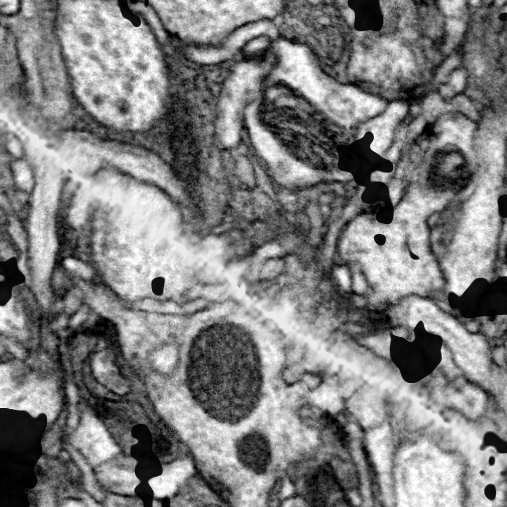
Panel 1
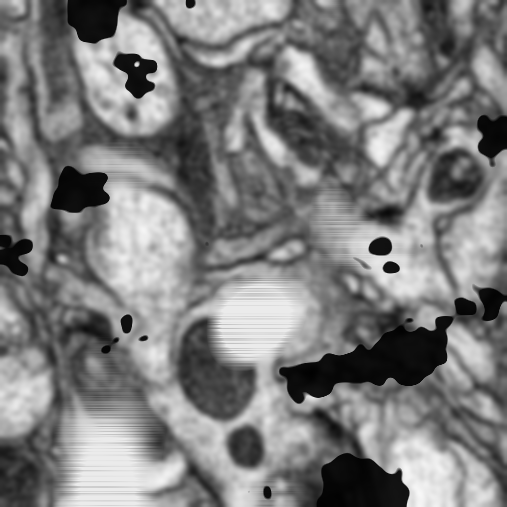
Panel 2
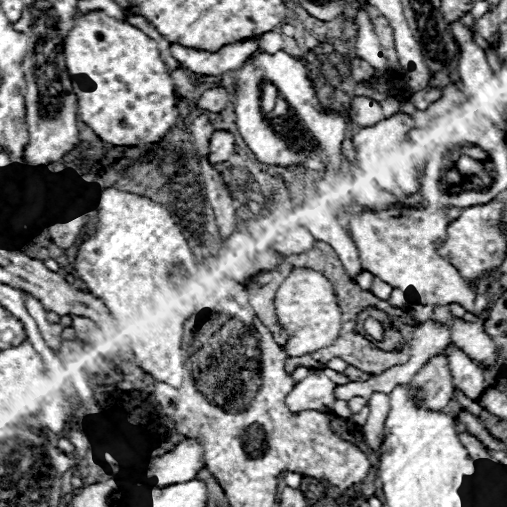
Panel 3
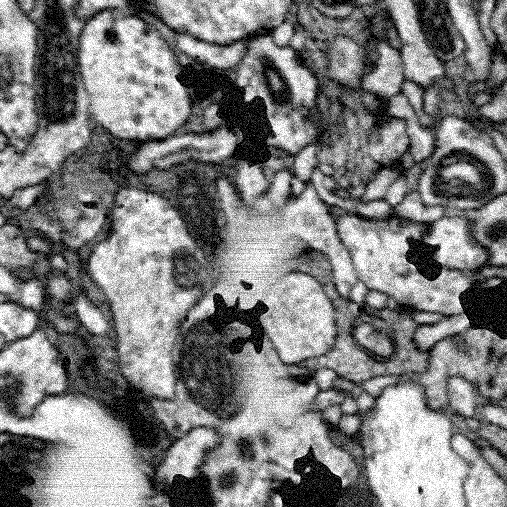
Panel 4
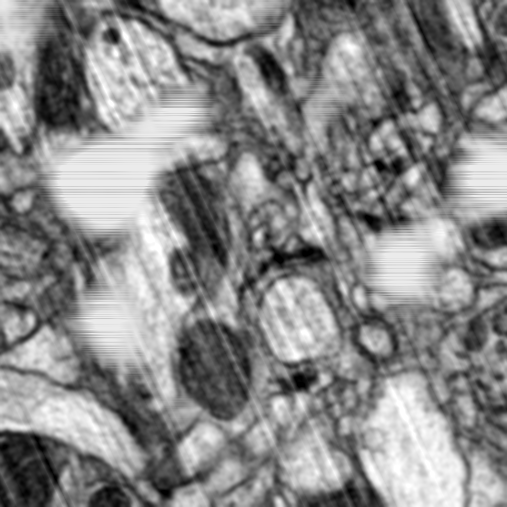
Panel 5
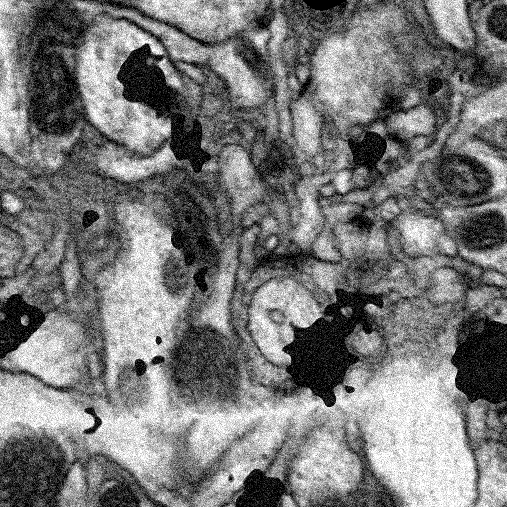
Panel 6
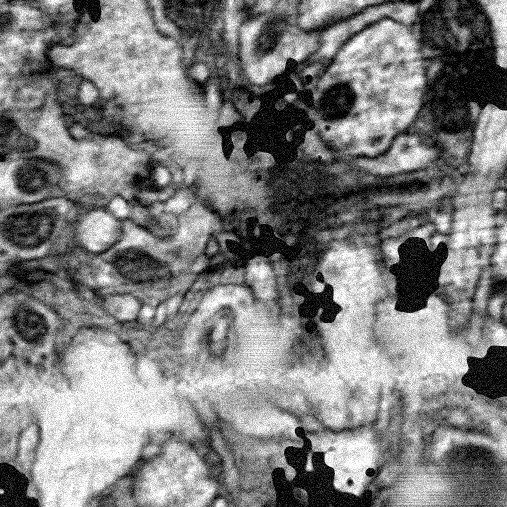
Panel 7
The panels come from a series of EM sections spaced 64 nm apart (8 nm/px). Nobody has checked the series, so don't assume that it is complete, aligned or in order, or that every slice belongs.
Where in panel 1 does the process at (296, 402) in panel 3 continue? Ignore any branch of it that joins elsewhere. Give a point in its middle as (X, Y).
(331, 397)

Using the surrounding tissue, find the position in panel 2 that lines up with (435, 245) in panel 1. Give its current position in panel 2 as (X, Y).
(443, 250)

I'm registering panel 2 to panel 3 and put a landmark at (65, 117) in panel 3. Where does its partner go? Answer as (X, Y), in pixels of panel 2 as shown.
(74, 111)

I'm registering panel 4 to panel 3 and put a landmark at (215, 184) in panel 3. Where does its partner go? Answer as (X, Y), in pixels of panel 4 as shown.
(224, 178)

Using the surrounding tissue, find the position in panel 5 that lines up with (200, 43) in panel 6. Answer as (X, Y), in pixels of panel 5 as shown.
(209, 42)

